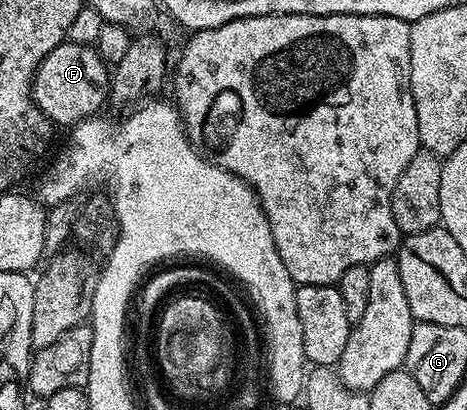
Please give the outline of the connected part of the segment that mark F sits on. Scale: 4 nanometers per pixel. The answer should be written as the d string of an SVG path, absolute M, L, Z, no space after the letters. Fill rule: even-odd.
M67 41L56 45L56 49L52 49L44 61L40 61L34 74L32 94L36 105L50 118L51 123L70 129L75 123L95 118L101 112L98 110L102 102L106 103L111 94L111 74L111 68L97 46Z

